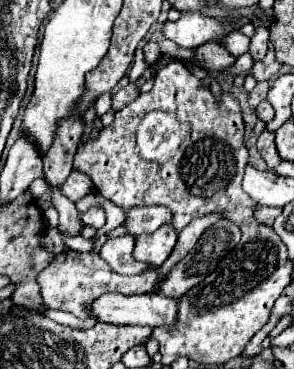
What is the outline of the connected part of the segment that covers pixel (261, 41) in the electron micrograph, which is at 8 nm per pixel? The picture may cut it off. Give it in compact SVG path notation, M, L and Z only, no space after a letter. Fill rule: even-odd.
M259 25L255 29L255 35L251 37L251 45L249 45L249 53L255 61L263 59L265 53L267 53L267 47L269 47L269 27L265 25Z

